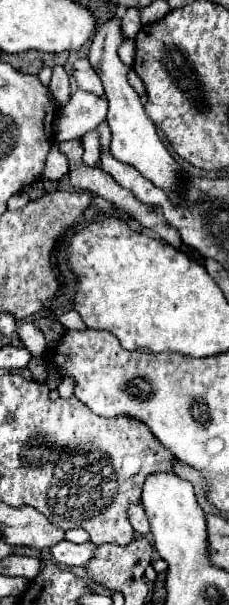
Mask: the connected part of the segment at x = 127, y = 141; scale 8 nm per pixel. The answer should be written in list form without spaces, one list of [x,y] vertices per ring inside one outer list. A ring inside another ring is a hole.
[[[112,17],[106,23],[102,23],[94,37],[92,37],[92,47],[88,53],[88,61],[90,65],[96,69],[96,73],[100,75],[102,83],[104,83],[104,91],[108,97],[108,123],[110,123],[110,131],[112,131],[112,155],[116,159],[120,159],[122,163],[130,163],[132,167],[136,167],[146,179],[150,179],[154,185],[162,187],[166,193],[176,193],[178,189],[178,181],[180,181],[180,165],[172,159],[172,155],[168,153],[168,149],[164,147],[164,143],[160,141],[154,123],[150,121],[150,117],[146,115],[138,93],[130,87],[128,83],[128,71],[130,67],[126,67],[120,57],[118,57],[118,47],[126,41],[126,37],[122,35],[122,27],[120,27],[120,19]]]

